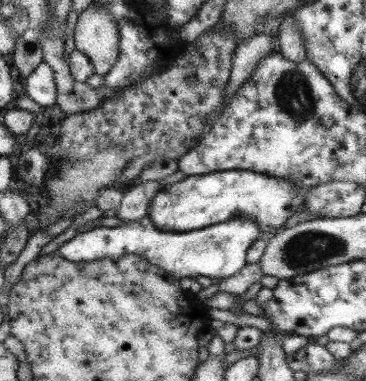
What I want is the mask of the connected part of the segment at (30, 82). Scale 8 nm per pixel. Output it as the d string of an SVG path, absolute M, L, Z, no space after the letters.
M40 62L31 74L24 77L24 95L42 107L55 104L56 86L53 77L52 68Z

